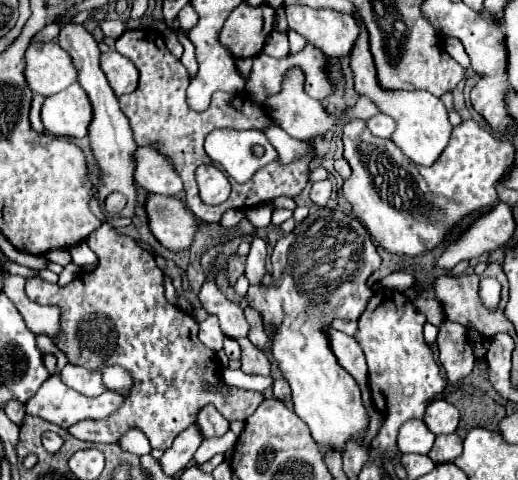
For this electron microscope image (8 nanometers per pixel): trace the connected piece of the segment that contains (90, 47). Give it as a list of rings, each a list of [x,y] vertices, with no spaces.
[[[68,25],[60,31],[58,35],[58,43],[68,51],[68,55],[74,61],[74,67],[78,71],[78,83],[80,87],[86,91],[90,103],[92,103],[92,121],[88,127],[88,139],[90,139],[90,147],[92,147],[92,155],[98,163],[100,169],[100,177],[98,177],[98,201],[104,201],[104,197],[108,193],[120,191],[124,195],[128,195],[128,203],[126,209],[120,213],[122,217],[134,217],[136,215],[136,197],[138,197],[138,187],[134,183],[134,153],[138,149],[134,137],[132,137],[132,129],[128,123],[128,117],[120,111],[118,107],[118,99],[112,91],[112,87],[108,85],[102,69],[100,69],[100,49],[96,39],[82,27],[82,25]]]

